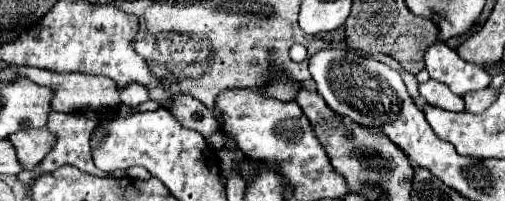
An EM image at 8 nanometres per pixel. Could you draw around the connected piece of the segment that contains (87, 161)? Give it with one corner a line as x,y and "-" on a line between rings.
87,111
85,114
60,114
60,112
52,112
48,116
47,127
56,136
56,144
54,148
47,154
47,156
40,162
36,168
31,171
23,170
17,175
17,179
27,185
31,183
34,178
43,173
52,172
64,164
72,164
88,174
92,174
101,178
124,178
127,176
124,170
116,170
114,172
104,172
92,162
92,152
90,152
90,136
94,128
99,125
99,118
95,112

